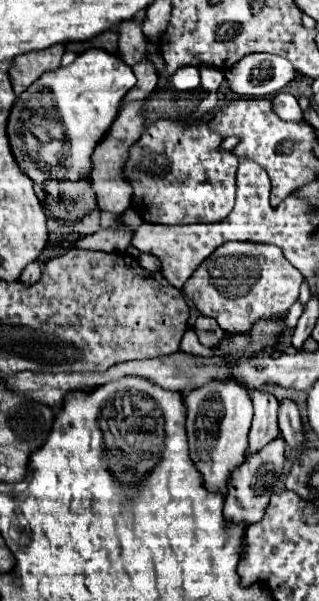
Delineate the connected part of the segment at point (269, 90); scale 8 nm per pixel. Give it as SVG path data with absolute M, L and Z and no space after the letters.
M250 54L224 72L230 90L246 98L272 96L296 80L296 76L294 66L274 54Z

